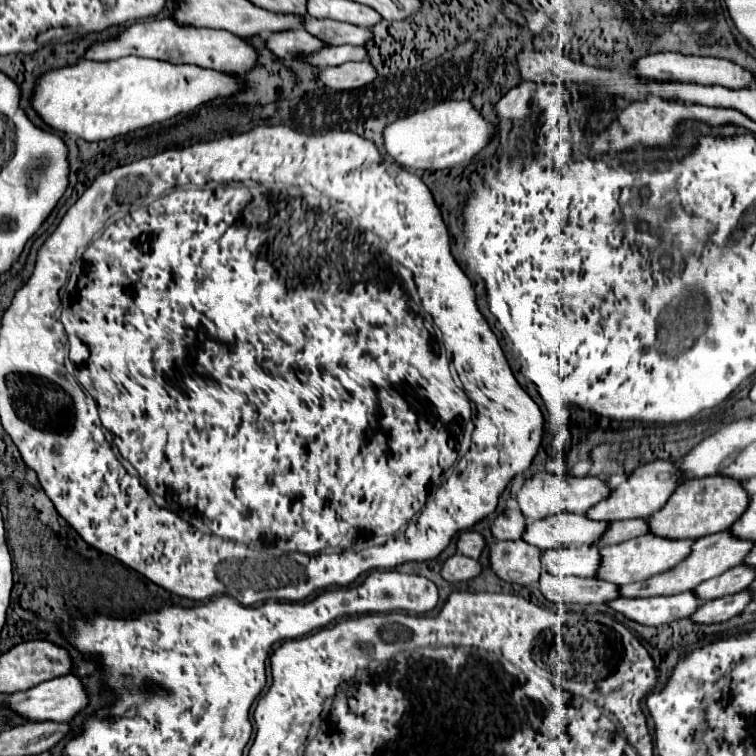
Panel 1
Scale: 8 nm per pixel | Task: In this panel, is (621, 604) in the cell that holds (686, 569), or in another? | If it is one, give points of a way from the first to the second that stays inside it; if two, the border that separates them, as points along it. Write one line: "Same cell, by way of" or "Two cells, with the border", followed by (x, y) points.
Two cells, with the border (619, 596), (624, 596), (627, 598), (646, 598), (655, 596), (659, 597), (684, 594), (688, 591), (692, 592)

